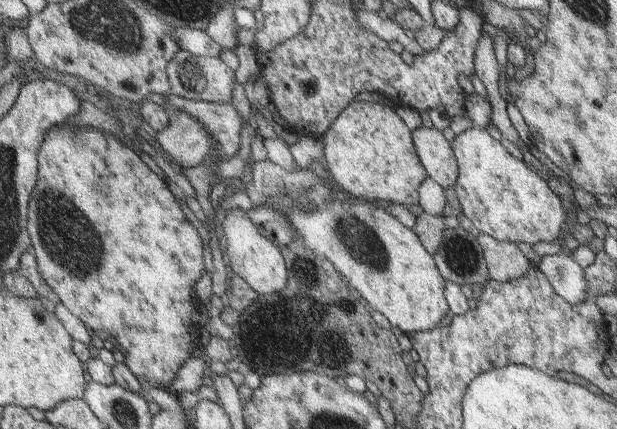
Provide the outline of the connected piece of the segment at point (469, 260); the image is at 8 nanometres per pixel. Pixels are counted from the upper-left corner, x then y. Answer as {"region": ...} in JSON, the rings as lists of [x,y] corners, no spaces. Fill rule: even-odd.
{"region":[[[461,226],[443,230],[440,244],[433,255],[434,264],[444,280],[457,285],[484,285],[489,279],[477,238]]]}

